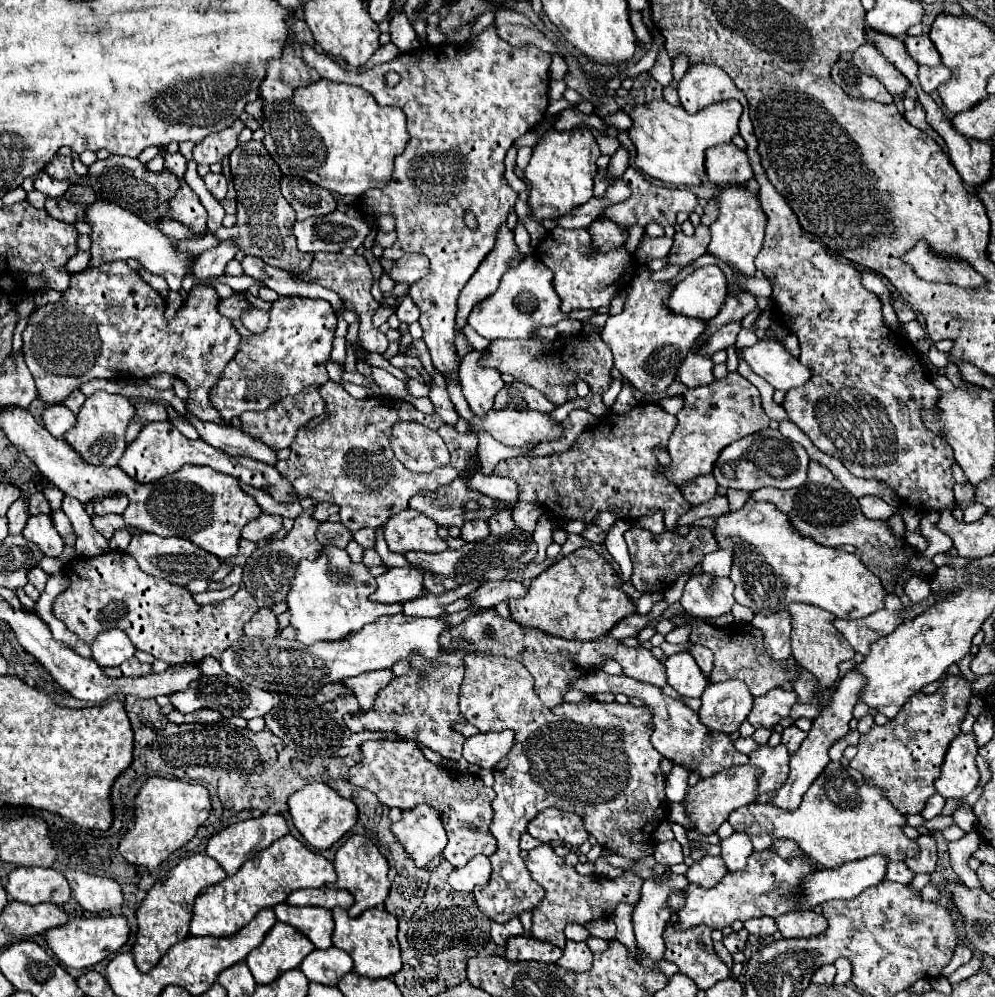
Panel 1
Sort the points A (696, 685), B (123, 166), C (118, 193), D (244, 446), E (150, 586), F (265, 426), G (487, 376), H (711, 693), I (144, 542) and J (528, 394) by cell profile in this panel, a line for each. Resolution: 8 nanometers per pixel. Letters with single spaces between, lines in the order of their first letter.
A
B C
D
E
F
G
H
I
J

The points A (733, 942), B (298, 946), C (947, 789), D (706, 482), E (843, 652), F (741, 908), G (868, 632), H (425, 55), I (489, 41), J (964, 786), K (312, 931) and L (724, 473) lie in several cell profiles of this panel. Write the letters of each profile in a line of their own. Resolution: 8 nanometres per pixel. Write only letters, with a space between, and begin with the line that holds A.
A
B
C J
D
E
F
G
H I
K
L

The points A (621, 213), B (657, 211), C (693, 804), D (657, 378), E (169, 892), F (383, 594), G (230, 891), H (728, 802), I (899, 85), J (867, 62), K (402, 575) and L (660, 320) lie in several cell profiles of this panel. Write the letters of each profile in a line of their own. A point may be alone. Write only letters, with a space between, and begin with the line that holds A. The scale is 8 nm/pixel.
A B
C H
D L
E
F K
G
I J

